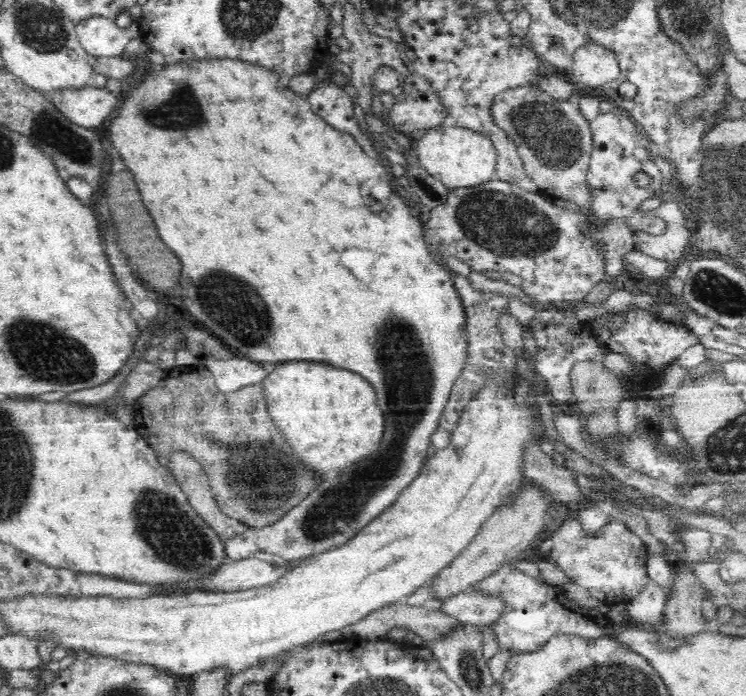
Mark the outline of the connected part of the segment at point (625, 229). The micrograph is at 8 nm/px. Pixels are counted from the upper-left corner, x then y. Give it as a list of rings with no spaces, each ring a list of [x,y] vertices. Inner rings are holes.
[[[612,218],[601,228],[595,228],[596,240],[605,244],[605,279],[612,280],[624,270],[625,257],[635,250],[635,232],[625,218]]]

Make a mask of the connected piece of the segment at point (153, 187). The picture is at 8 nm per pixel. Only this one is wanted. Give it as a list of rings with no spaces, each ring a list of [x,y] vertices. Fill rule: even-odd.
[[[212,59],[212,60],[204,60],[202,62],[194,62],[190,61],[174,63],[174,64],[164,64],[164,66],[160,68],[153,68],[147,71],[142,76],[142,81],[137,87],[125,88],[122,96],[122,104],[120,104],[119,110],[116,112],[108,122],[110,124],[106,124],[103,132],[108,138],[110,138],[110,142],[112,142],[112,146],[120,152],[120,156],[126,160],[126,164],[128,164],[128,168],[130,168],[130,172],[134,174],[134,178],[136,178],[136,184],[138,184],[138,188],[140,188],[140,194],[142,194],[142,200],[144,200],[144,204],[146,204],[146,208],[150,210],[150,214],[154,216],[154,222],[156,222],[156,226],[158,226],[158,232],[160,232],[160,236],[162,236],[162,240],[176,254],[178,254],[178,258],[182,260],[182,268],[181,275],[179,276],[178,284],[181,285],[181,288],[184,288],[184,304],[190,308],[190,312],[192,312],[192,316],[196,316],[196,320],[200,320],[210,332],[214,332],[220,341],[226,346],[231,352],[232,356],[238,357],[241,359],[248,359],[258,364],[263,362],[269,362],[277,364],[282,364],[282,362],[316,362],[318,364],[330,364],[330,366],[334,368],[344,368],[344,370],[352,370],[352,372],[356,372],[356,374],[360,374],[360,377],[368,380],[374,388],[376,388],[376,394],[378,394],[378,406],[380,406],[380,410],[384,410],[385,416],[385,431],[384,438],[382,438],[382,444],[380,444],[380,448],[378,448],[378,452],[380,454],[370,454],[366,460],[362,460],[362,462],[358,462],[358,464],[352,465],[350,468],[347,468],[344,471],[344,476],[340,476],[339,480],[336,480],[334,484],[330,484],[330,486],[322,486],[319,489],[314,489],[309,494],[308,498],[305,498],[299,505],[292,507],[280,520],[269,524],[268,526],[263,526],[262,528],[250,528],[246,529],[246,532],[242,532],[242,534],[238,534],[238,536],[232,536],[232,538],[228,538],[225,541],[225,549],[227,556],[234,560],[247,559],[250,557],[254,557],[254,553],[258,551],[269,552],[272,554],[280,555],[288,564],[293,565],[294,563],[300,563],[301,561],[306,560],[307,557],[314,556],[316,554],[323,553],[328,549],[332,549],[334,547],[338,547],[350,540],[350,538],[354,538],[368,522],[372,522],[372,518],[376,518],[376,516],[380,516],[388,506],[392,506],[392,502],[396,502],[396,498],[400,496],[400,492],[404,490],[412,482],[420,470],[422,470],[423,464],[426,461],[426,449],[431,445],[431,438],[434,434],[434,431],[439,428],[440,419],[442,413],[444,412],[446,403],[449,401],[449,396],[456,382],[456,379],[460,377],[462,374],[462,370],[464,370],[464,366],[466,366],[466,356],[467,356],[467,348],[468,348],[468,329],[466,329],[466,311],[464,311],[464,306],[462,305],[462,299],[456,290],[453,278],[455,273],[450,271],[450,269],[445,266],[445,264],[437,258],[436,255],[428,252],[429,245],[427,242],[424,242],[424,232],[422,232],[422,224],[420,224],[420,220],[418,218],[414,218],[412,216],[412,212],[410,212],[410,208],[408,208],[408,204],[398,196],[398,194],[392,194],[390,196],[390,202],[388,202],[388,206],[382,210],[382,212],[378,212],[378,214],[374,214],[368,206],[364,206],[364,198],[362,198],[362,194],[360,194],[360,186],[364,184],[364,182],[368,182],[368,180],[390,180],[388,176],[388,172],[386,172],[386,168],[382,166],[382,162],[387,164],[384,159],[374,159],[370,158],[370,156],[366,156],[360,144],[356,142],[354,137],[347,132],[336,130],[332,125],[328,124],[321,116],[318,116],[314,111],[311,110],[309,101],[306,99],[300,98],[299,94],[295,92],[290,92],[282,82],[280,82],[280,76],[278,74],[274,74],[274,72],[270,72],[270,70],[265,69],[264,67],[253,65],[252,63],[247,63],[241,60],[234,59]],[[202,100],[202,122],[196,122],[196,120],[192,120],[192,116],[194,116],[194,102],[200,102]],[[358,256],[360,256],[360,262],[364,262],[364,258],[366,258],[366,264],[362,266],[350,266],[350,262],[352,260],[358,260]]]

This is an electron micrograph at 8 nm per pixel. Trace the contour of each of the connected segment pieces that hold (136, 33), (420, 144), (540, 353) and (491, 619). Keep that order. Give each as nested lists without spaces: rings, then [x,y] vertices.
[[[104,17],[86,19],[75,25],[80,42],[92,59],[124,56],[126,44],[142,35],[137,22],[122,29],[115,21]]]
[[[437,126],[427,130],[425,135],[417,140],[413,152],[419,163],[436,178],[439,178],[449,189],[468,188],[493,179],[497,169],[497,150],[493,142],[476,130],[468,127]]]
[[[542,308],[536,311],[536,316],[528,325],[528,330],[536,340],[536,351],[529,356],[536,373],[542,375],[546,382],[547,393],[553,404],[574,404],[572,392],[572,368],[577,362],[596,361],[602,363],[604,354],[611,352],[606,342],[598,340],[592,332],[593,322],[582,323],[576,317],[576,311],[571,309]]]
[[[474,590],[447,598],[442,604],[438,602],[436,607],[460,622],[482,630],[484,627],[493,628],[505,611],[505,601],[497,595]]]

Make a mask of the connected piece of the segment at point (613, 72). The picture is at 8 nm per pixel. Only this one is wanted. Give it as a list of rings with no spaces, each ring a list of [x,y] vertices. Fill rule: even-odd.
[[[588,43],[581,46],[573,56],[569,70],[572,83],[582,82],[586,87],[595,89],[619,77],[615,52],[605,46]]]

